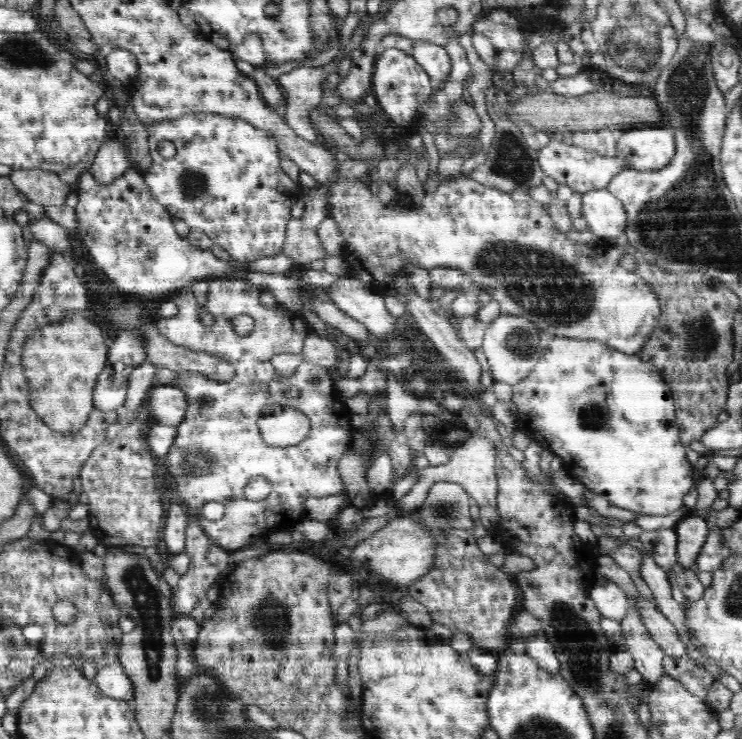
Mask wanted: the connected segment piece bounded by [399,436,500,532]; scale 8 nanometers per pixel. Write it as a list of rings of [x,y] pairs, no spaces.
[[[472,436],[468,442],[464,442],[460,448],[452,450],[452,455],[444,464],[435,467],[428,466],[418,472],[418,476],[414,478],[415,484],[404,494],[399,502],[400,512],[406,514],[410,510],[414,510],[421,506],[426,500],[429,488],[440,481],[457,482],[478,504],[480,511],[481,524],[491,532],[492,526],[500,522],[500,514],[497,509],[497,492],[500,486],[499,478],[496,474],[496,456],[494,449],[494,441],[488,437]]]

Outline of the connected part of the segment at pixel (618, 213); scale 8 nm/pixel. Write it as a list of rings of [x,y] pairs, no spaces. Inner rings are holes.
[[[607,188],[594,190],[582,195],[582,218],[588,223],[587,228],[604,242],[614,240],[626,228],[626,211],[622,202]]]

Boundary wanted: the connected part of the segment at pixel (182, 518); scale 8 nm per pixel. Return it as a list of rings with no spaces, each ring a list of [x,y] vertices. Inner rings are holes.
[[[179,504],[166,507],[166,524],[164,524],[164,542],[168,554],[177,556],[185,552],[185,530],[189,521],[187,512]]]

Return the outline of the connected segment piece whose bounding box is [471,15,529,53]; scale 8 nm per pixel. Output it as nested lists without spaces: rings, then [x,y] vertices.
[[[485,15],[472,24],[472,32],[483,34],[489,38],[496,50],[514,50],[514,52],[527,52],[528,46],[524,43],[524,33],[519,27],[494,23]]]

